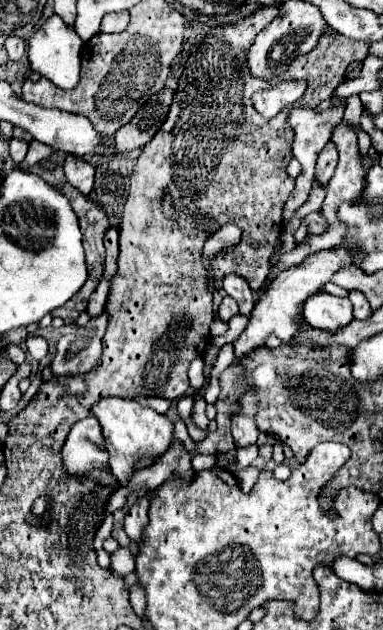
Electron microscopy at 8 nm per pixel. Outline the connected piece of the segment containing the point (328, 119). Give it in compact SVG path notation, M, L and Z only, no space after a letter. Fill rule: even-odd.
M293 108L291 114L289 114L289 126L295 130L295 140L293 140L293 156L301 162L301 174L295 178L297 186L291 194L291 198L287 200L285 204L285 210L283 210L283 220L289 222L293 216L291 216L291 210L303 206L309 198L309 192L311 192L311 186L313 186L313 168L315 168L315 160L317 160L317 152L323 150L323 146L331 140L331 132L335 128L335 122L339 122L344 116L344 108L333 108L333 110L327 110L323 114L317 114L315 110L311 108Z

